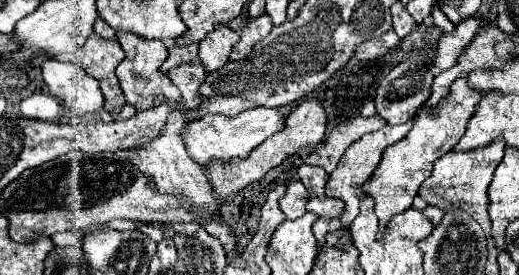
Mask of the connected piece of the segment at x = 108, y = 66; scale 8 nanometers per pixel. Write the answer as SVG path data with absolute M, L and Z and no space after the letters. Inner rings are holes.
M92 34L84 44L84 56L80 66L100 82L104 92L104 112L120 112L124 106L124 94L118 86L118 78L114 74L116 66L122 62L124 50L116 40L102 40L98 34Z

